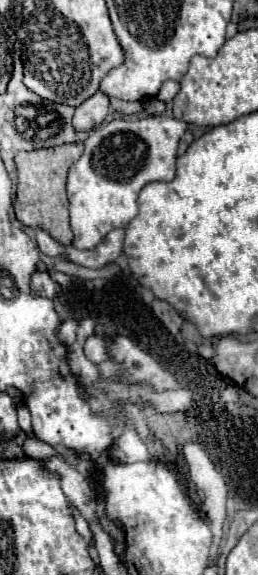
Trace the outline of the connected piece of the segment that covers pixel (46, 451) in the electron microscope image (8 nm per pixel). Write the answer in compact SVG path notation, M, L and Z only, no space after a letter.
M33 432L25 436L25 440L23 440L21 448L23 448L23 452L25 452L27 456L37 458L37 460L45 460L45 458L51 458L51 456L57 456L57 458L65 460L65 458L63 458L63 456L61 456L61 454L59 454L51 444L47 444L47 442L39 440Z

